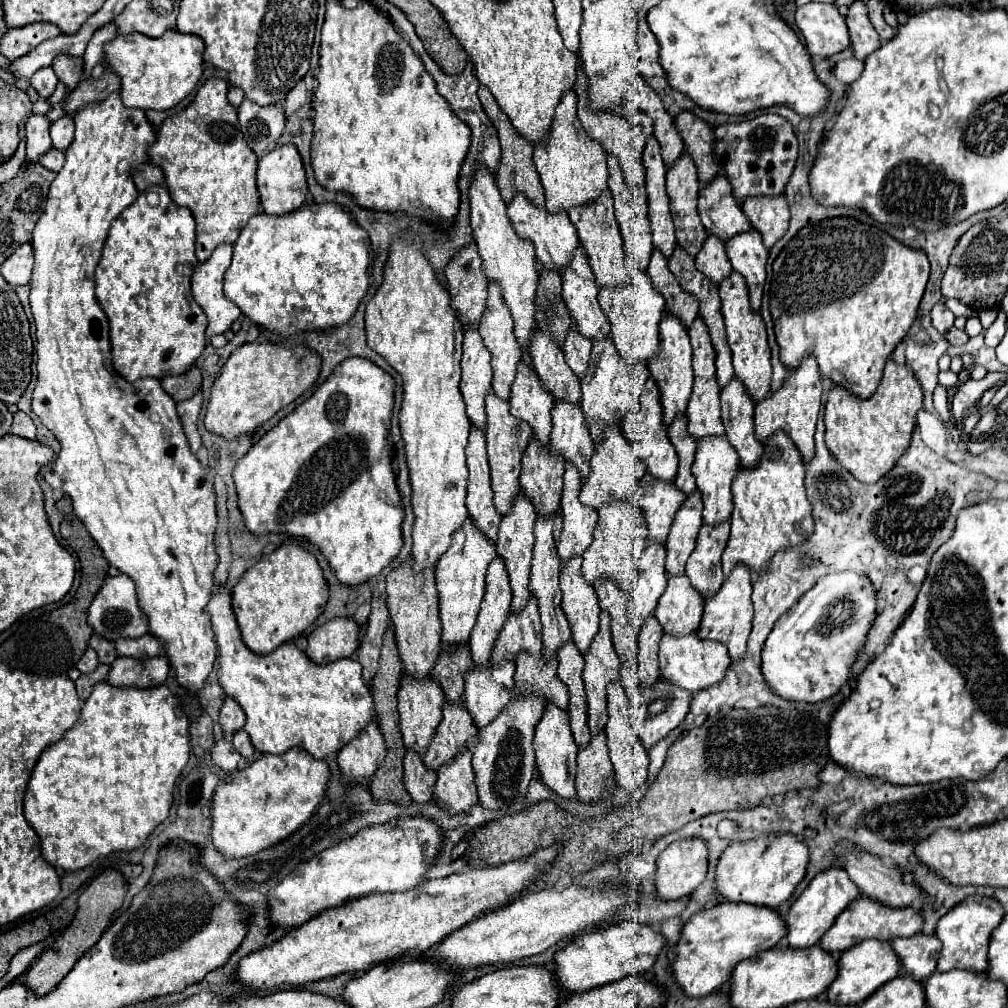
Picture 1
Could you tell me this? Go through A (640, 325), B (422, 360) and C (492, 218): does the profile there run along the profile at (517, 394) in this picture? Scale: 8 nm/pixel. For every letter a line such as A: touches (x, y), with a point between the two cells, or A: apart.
A: apart
B: apart
C: touches (526, 363)

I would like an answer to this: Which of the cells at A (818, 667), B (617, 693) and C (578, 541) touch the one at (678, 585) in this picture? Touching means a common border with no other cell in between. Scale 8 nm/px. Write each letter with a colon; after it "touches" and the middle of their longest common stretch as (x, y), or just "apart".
A: apart
B: apart
C: apart

